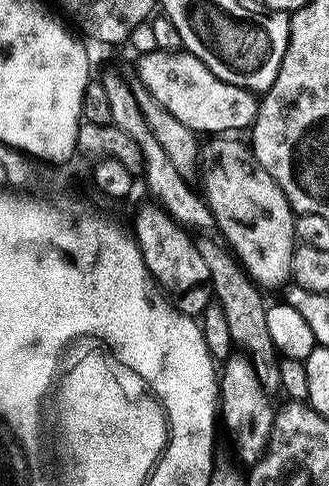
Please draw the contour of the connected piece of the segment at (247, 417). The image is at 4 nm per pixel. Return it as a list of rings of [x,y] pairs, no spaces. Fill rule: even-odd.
[[[242,355],[229,356],[223,362],[222,372],[218,377],[218,417],[222,422],[222,429],[228,432],[236,453],[247,463],[260,460],[264,450],[268,447],[268,440],[272,434],[273,406],[268,406],[269,397],[247,358]]]

